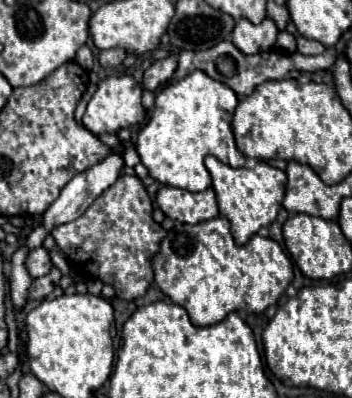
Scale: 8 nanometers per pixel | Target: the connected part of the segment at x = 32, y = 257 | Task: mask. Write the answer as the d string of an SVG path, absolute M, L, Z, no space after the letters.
M44 247L30 251L30 255L26 255L26 269L32 279L46 275L52 269L52 261L50 261L48 251Z

